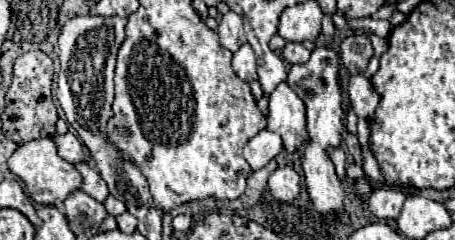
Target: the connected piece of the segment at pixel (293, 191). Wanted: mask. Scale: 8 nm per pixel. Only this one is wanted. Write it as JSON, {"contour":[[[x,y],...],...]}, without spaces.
{"contour":[[[288,166],[276,168],[268,178],[268,190],[276,200],[290,202],[300,194],[300,176]]]}

